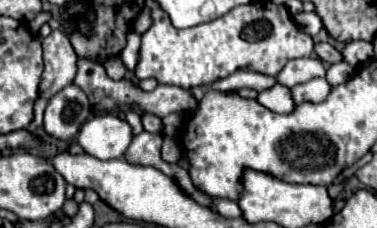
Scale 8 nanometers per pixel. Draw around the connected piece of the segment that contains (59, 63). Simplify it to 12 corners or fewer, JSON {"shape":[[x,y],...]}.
{"shape":[[53,30],[43,38],[39,98],[31,132],[41,128],[51,96],[71,84],[77,54],[67,36]]}

